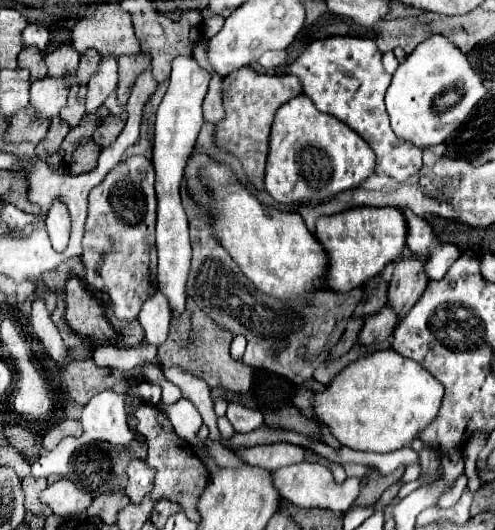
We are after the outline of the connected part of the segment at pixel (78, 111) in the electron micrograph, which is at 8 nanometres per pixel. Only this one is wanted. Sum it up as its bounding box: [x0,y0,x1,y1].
[60,83,86,127]

